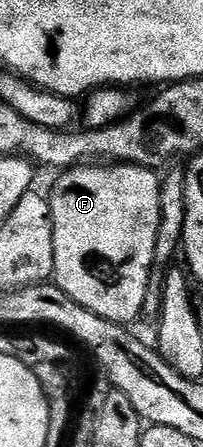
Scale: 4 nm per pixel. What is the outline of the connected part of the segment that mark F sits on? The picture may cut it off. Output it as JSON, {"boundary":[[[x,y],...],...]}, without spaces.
{"boundary":[[[89,163],[59,174],[50,192],[54,223],[54,281],[74,303],[107,321],[127,326],[144,311],[149,281],[156,265],[156,240],[160,222],[161,178],[141,165]]]}

